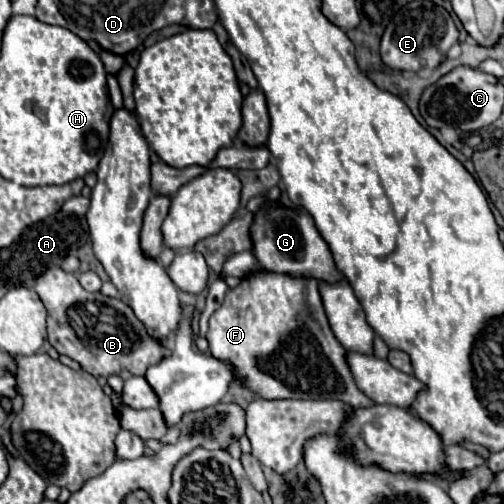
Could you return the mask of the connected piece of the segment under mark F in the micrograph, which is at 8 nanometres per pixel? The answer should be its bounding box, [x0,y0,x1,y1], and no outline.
[206,269,372,407]

